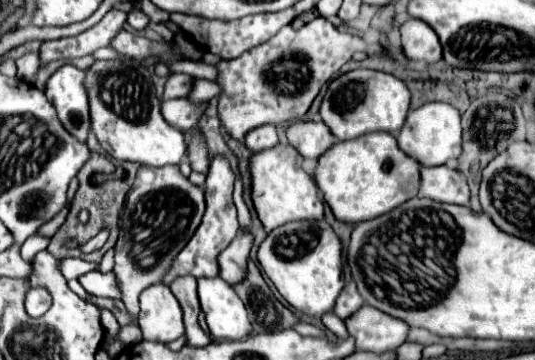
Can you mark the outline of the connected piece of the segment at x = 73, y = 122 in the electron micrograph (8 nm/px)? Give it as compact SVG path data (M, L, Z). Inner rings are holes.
M62 65L44 89L48 101L56 107L64 129L80 141L86 141L90 131L88 97L84 91L84 71L74 65Z

